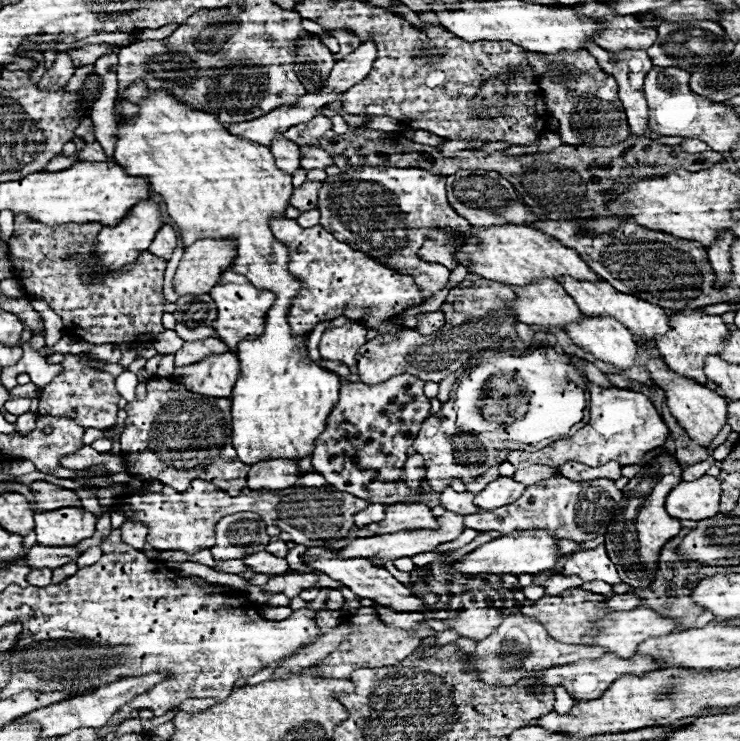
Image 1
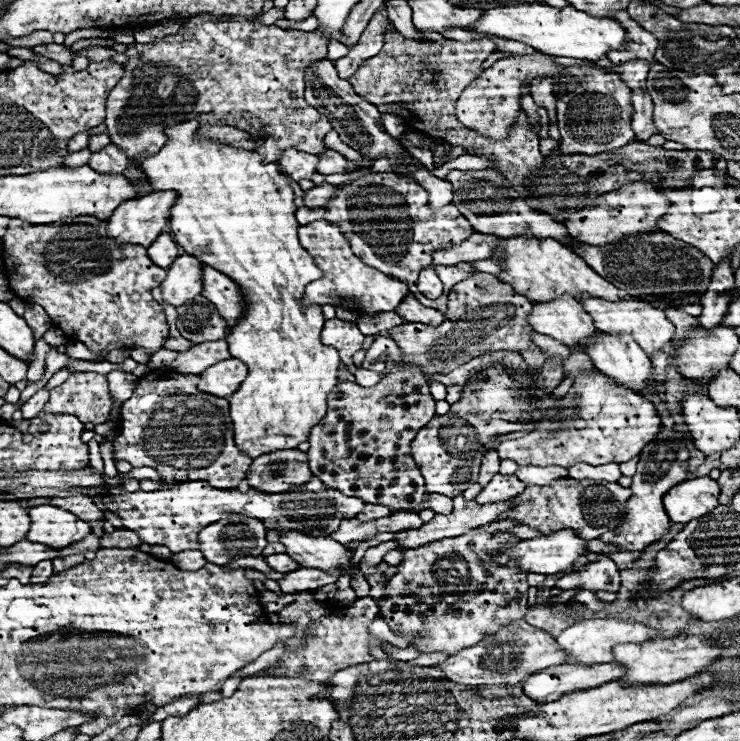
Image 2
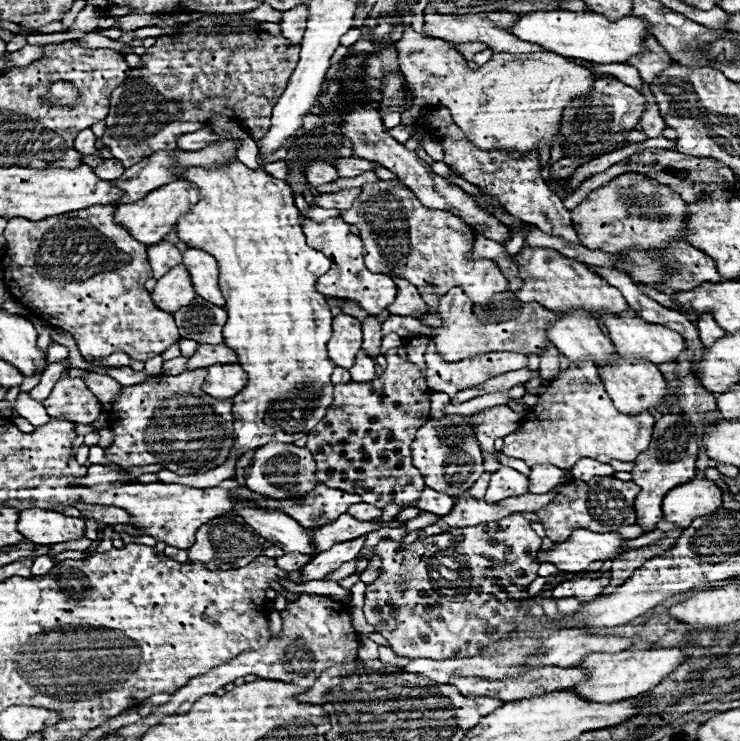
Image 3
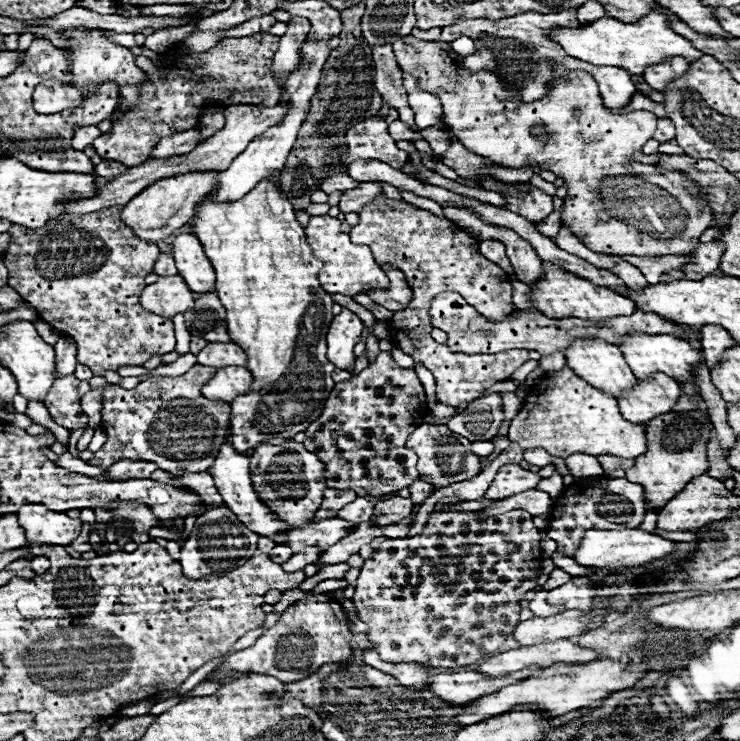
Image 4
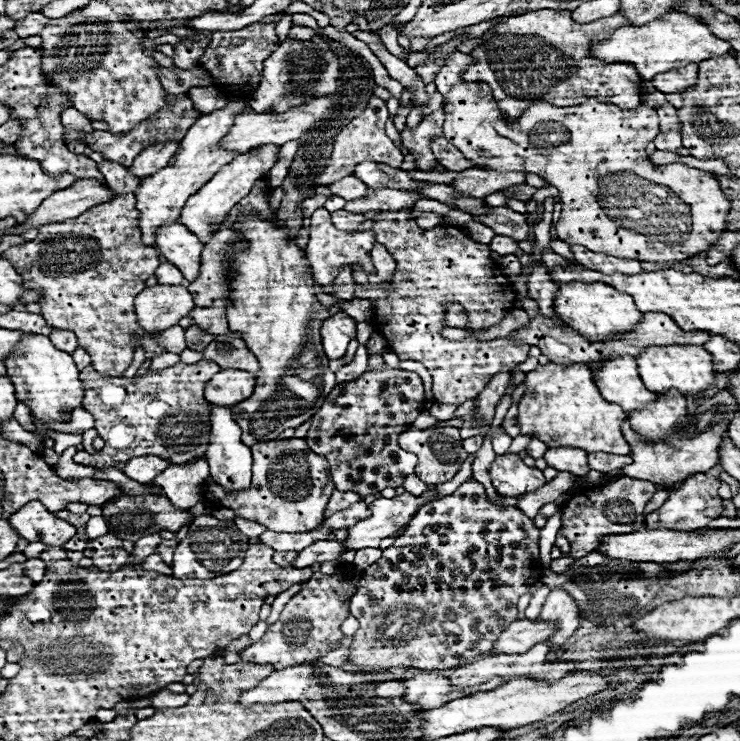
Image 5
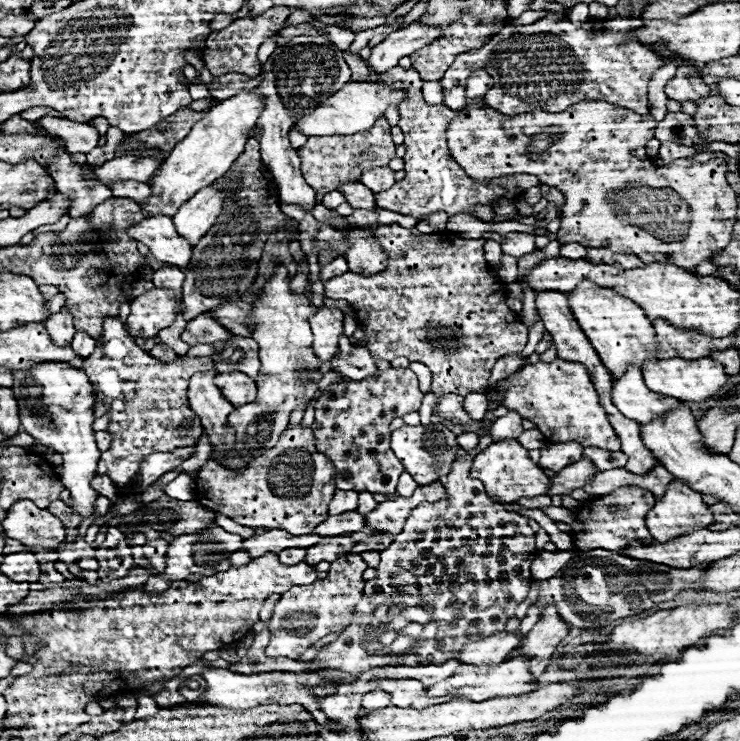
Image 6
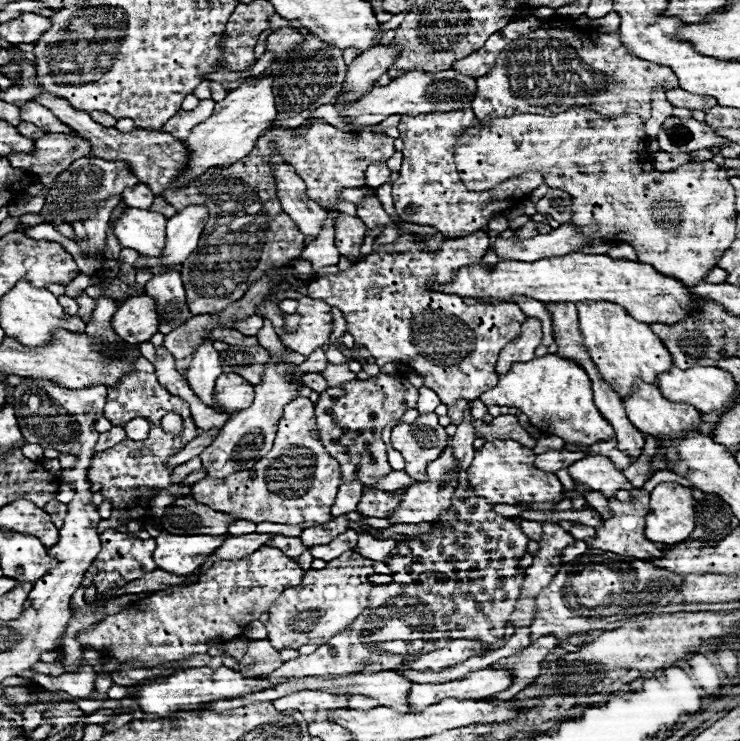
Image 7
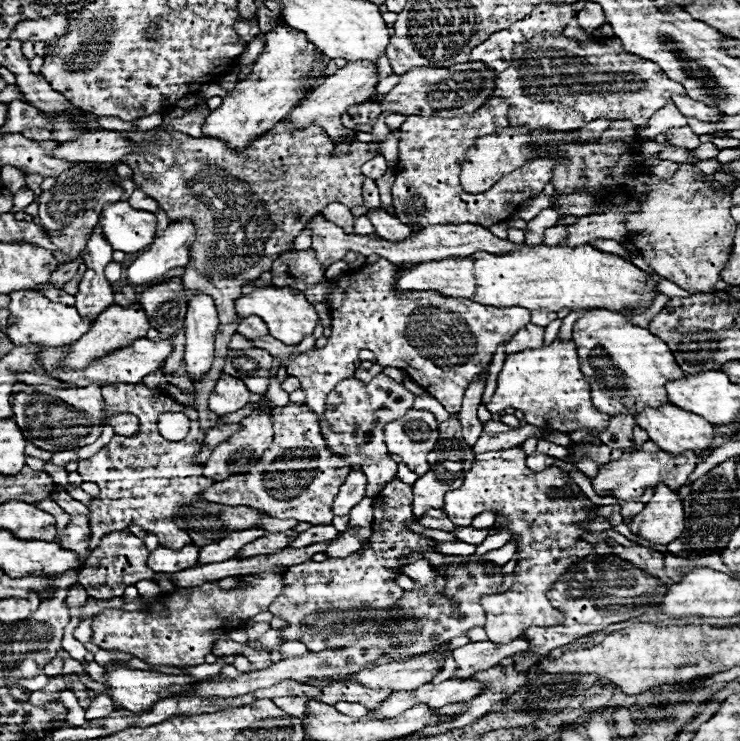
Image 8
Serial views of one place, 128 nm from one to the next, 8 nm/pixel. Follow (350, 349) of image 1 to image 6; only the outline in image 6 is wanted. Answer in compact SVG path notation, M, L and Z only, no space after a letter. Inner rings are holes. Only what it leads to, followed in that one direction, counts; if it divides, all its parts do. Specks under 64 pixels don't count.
M320 306L316 308L316 314L310 318L310 326L314 332L312 352L328 362L338 352L338 336L342 336L342 312L338 308Z

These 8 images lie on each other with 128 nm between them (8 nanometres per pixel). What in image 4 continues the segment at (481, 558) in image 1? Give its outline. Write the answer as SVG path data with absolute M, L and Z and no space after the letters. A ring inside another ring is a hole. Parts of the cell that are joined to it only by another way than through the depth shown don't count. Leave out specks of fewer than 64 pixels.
M630 528L630 530L588 530L582 538L582 544L574 556L574 560L582 566L596 566L596 568L632 568L644 566L652 560L664 558L676 550L676 542L666 540L658 534Z

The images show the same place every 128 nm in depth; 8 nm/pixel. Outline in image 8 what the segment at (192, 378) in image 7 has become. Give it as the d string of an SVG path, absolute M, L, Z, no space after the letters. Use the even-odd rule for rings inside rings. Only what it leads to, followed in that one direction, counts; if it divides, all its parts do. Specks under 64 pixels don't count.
M206 294L188 298L188 312L184 318L186 350L184 364L190 378L200 380L214 360L214 334L218 328L218 312L214 300Z

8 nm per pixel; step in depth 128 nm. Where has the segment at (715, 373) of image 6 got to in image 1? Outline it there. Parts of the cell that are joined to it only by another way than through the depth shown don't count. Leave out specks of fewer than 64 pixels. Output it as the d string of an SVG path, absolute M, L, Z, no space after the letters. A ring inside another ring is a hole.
M558 278L558 282L574 298L574 302L580 306L580 310L586 316L612 316L618 322L622 322L632 334L642 336L646 342L654 342L656 336L662 336L668 332L668 316L660 306L644 302L632 294L622 294L622 292L614 290L604 280L600 280L600 282L576 282L574 278Z

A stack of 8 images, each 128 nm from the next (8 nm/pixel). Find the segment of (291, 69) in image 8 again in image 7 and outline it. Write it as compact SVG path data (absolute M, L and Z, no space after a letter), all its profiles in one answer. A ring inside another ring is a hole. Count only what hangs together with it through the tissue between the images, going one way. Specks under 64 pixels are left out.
M286 26L268 36L266 50L274 54L274 62L280 62L280 58L284 58L284 54L288 54L288 50L296 50L296 46L300 46L302 40L304 40L304 36L298 30ZM266 74L254 84L240 84L230 90L222 102L214 106L214 112L208 120L196 124L190 136L184 140L190 150L190 168L178 178L178 182L188 182L204 174L212 166L232 166L246 154L250 154L256 140L272 126L276 120L276 102L272 92L272 76Z

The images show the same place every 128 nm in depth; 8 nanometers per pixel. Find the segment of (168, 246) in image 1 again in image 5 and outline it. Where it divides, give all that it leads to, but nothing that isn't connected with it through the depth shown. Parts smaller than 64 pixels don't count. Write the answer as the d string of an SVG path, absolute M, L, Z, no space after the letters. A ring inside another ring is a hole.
M162 262L158 268L156 268L156 274L158 278L158 284L182 284L186 278L180 274L180 270L176 270L176 266L172 266L170 262Z

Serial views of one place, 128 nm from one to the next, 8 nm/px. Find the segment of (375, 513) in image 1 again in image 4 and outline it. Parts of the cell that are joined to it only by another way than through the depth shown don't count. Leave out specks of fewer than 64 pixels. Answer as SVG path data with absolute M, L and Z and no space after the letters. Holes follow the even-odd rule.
M356 498L354 502L350 502L348 506L344 506L338 514L338 518L344 518L346 522L368 522L368 518L372 516L372 510L374 510L374 504L368 502L366 498Z

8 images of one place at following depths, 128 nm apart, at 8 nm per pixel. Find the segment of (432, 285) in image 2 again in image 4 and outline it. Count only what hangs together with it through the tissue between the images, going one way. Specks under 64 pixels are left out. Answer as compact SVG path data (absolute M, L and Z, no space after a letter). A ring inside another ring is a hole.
M482 240L480 242L480 254L486 256L488 260L496 262L506 274L512 276L512 266L510 266L510 260L506 258L506 248L502 242L496 242L496 240ZM512 280L512 284L514 284L514 296L512 296L514 306L518 310L532 308L532 302L528 302L528 292L530 292L528 286L522 286L522 282L518 282L518 280Z

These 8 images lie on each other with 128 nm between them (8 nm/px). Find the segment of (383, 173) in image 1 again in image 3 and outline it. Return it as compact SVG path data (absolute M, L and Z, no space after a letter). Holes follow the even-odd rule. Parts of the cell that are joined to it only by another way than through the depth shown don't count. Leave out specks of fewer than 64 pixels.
M380 180L376 184L364 184L360 198L350 210L342 212L342 216L346 222L360 226L360 238L368 252L368 270L406 278L420 288L420 296L430 308L424 318L418 318L424 326L440 326L440 318L432 314L438 308L440 296L454 286L460 286L478 306L490 306L490 300L496 294L508 292L508 280L492 260L468 258L474 246L474 230L450 212L428 210L420 204L412 190L400 182Z

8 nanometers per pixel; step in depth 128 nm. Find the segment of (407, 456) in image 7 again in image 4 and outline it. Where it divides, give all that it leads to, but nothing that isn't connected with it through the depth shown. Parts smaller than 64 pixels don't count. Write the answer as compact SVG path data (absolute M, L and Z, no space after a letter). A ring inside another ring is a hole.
M420 424L408 438L406 448L418 454L418 472L424 482L436 486L436 480L448 480L452 482L462 482L470 480L480 472L480 460L470 452L470 442L452 432L448 426L432 426L432 424Z

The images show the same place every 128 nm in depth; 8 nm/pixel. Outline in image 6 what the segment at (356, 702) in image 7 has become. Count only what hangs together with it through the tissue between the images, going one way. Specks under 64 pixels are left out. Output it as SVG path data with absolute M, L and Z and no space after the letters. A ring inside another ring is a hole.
M374 690L374 692L368 692L362 696L362 708L366 710L376 710L376 708L382 708L382 706L390 706L390 696L382 690Z

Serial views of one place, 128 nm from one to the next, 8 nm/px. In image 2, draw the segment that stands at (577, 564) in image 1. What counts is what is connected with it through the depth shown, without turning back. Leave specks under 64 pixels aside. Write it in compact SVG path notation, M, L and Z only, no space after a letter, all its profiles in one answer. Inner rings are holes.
M600 556L596 562L586 564L584 570L576 570L570 574L564 574L556 582L558 590L590 590L590 592L618 592L620 588L620 572L616 564Z

